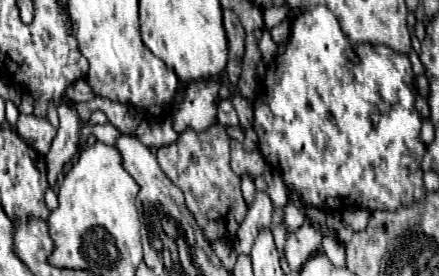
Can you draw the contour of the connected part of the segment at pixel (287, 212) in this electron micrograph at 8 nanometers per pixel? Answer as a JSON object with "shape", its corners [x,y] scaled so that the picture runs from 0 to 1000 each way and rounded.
{"shape":[[[656,736],[656,743],[647,750],[647,801],[651,801],[651,815],[656,815],[656,837],[670,837],[670,830],[679,830],[697,793],[692,793],[692,779],[683,772],[679,750],[670,750],[665,736]]]}

